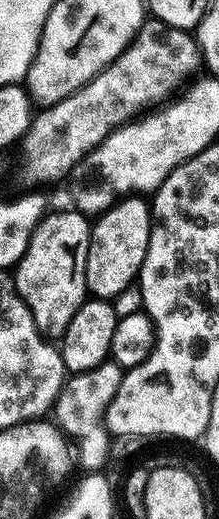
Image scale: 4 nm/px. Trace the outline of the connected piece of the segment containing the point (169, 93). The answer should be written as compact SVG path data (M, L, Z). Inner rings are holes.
M152 17L146 18L145 24L137 30L137 36L134 37L129 48L114 63L104 67L86 87L71 93L71 97L50 107L40 108L32 116L25 136L19 141L21 179L29 186L26 188L41 189L44 183L57 183L60 179L62 182L72 171L73 166L88 151L95 150L112 131L117 131L125 124L133 122L134 119L152 112L154 109L160 108L166 101L172 100L198 74L196 71L202 70L202 67L201 48L198 47L196 38L190 32L175 29Z

